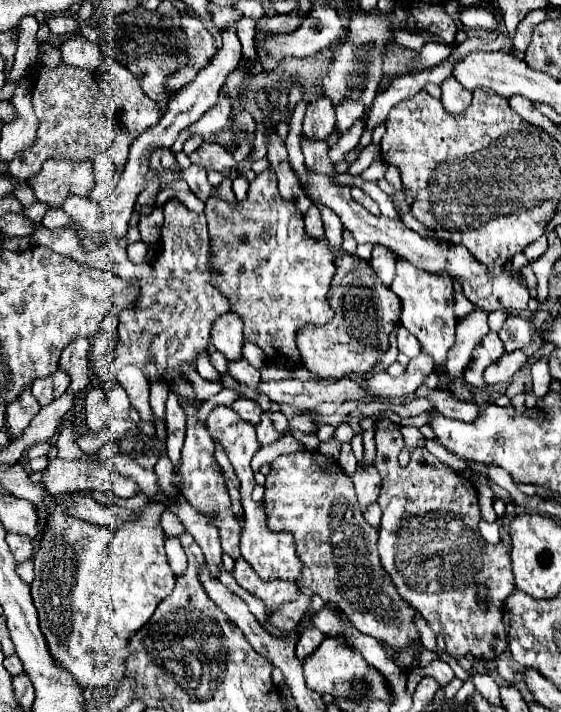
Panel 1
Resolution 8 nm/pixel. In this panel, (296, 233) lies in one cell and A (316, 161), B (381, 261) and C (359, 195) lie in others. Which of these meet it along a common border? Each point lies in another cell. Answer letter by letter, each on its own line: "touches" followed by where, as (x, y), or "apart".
A: apart
B: apart
C: apart

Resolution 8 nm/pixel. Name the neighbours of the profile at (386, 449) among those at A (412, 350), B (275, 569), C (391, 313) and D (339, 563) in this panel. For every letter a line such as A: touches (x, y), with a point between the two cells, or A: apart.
A: apart
B: apart
C: apart
D: touches (390, 576)

